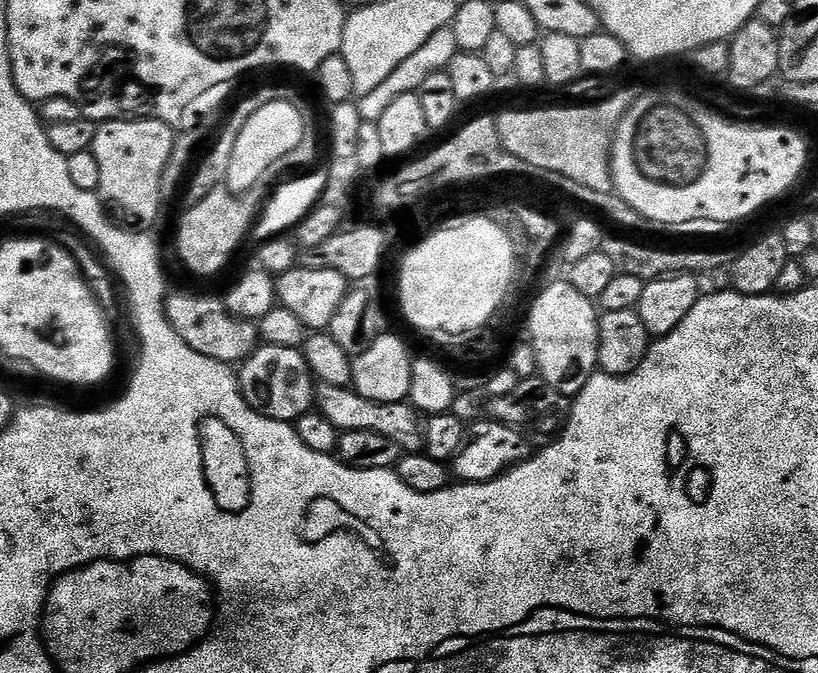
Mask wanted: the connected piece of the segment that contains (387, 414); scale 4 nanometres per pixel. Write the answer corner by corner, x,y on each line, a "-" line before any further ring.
320,384
316,390
315,407
340,432
350,430
370,430
374,434
383,434
398,442
401,453
424,452
424,425
421,413
408,402
374,402
370,398
362,398
351,387
326,386

